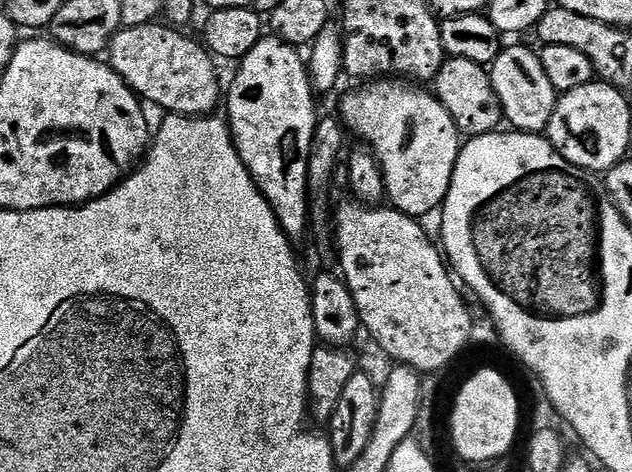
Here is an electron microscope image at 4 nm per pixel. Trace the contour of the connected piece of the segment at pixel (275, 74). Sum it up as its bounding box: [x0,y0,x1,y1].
[226,35,318,239]

